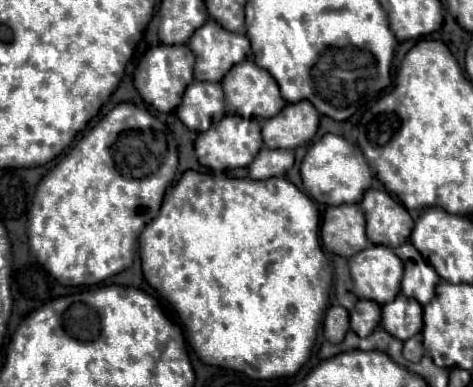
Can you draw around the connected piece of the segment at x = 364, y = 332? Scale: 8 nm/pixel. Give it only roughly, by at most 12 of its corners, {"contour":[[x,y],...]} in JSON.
{"contour":[[359,300],[351,328],[367,338],[381,320],[377,302]]}

